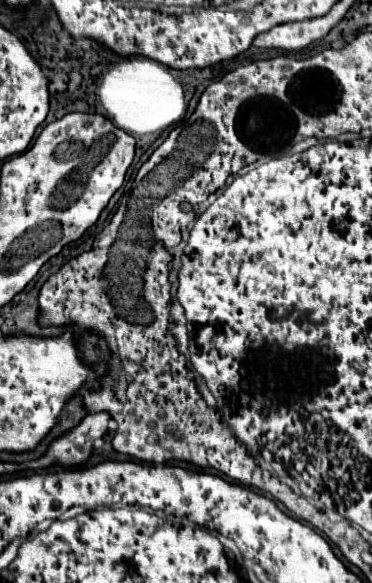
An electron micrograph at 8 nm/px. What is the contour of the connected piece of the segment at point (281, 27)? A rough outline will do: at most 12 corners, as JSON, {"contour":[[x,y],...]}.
{"contour":[[302,20],[284,22],[254,38],[258,48],[302,50]]}

